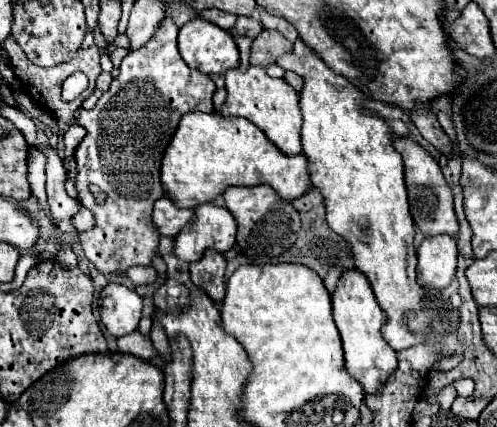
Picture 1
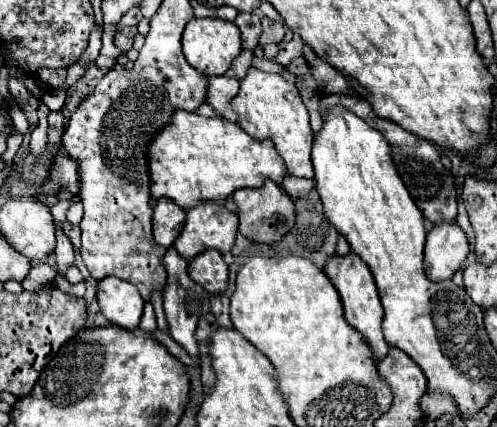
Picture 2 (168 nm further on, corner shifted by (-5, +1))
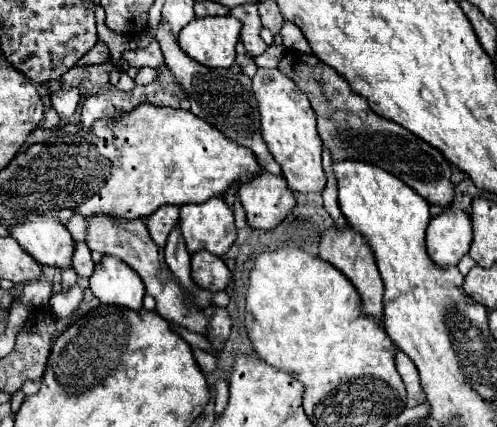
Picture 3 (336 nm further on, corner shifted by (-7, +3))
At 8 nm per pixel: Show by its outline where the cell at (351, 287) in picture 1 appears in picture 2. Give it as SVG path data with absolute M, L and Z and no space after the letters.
M350 251L344 257L340 257L340 255L330 257L328 263L324 265L324 273L330 277L330 281L334 283L334 287L338 289L338 293L342 297L344 311L346 311L346 321L368 339L372 351L376 353L376 359L382 359L388 353L390 347L388 347L388 343L384 341L384 335L382 335L384 311L382 311L378 289L376 289L376 283L374 283L374 277L372 277L368 265L354 251Z

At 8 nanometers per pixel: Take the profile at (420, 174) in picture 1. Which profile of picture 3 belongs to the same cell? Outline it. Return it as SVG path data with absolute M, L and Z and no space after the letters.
M286 51L278 69L290 77L302 93L306 93L316 117L318 117L318 133L324 145L332 151L332 159L362 159L374 163L388 173L396 175L404 183L408 183L420 197L424 197L430 205L438 205L448 209L454 199L454 183L450 181L450 163L446 157L406 131L398 123L376 115L366 97L354 93L346 79L342 79L332 67L318 61L314 55L304 55L300 51Z

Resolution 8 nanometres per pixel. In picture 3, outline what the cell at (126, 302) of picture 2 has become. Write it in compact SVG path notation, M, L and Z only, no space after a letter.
M102 257L90 277L90 289L104 305L118 305L132 311L142 309L144 285L136 273L122 261L116 261L116 257Z

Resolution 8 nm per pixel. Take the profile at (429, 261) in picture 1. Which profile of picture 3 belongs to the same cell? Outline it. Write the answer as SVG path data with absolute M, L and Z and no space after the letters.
M446 209L426 229L428 255L438 267L454 267L470 251L472 223L468 213Z

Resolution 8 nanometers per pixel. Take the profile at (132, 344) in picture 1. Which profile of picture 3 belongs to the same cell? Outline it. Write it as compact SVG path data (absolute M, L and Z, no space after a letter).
M192 349L192 353L194 353L194 359L204 373L210 373L216 369L216 357L212 353L202 351L202 349Z

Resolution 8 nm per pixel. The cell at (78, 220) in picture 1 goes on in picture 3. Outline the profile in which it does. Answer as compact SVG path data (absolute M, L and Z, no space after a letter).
M74 241L74 245L76 245L76 249L74 249L72 265L74 265L76 273L78 275L84 275L84 277L90 277L92 271L94 271L94 261L90 257L90 249L82 241Z

